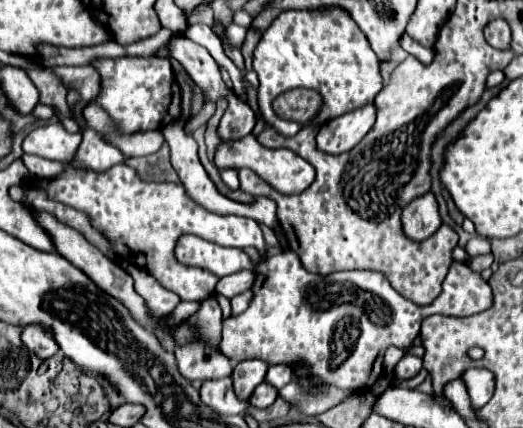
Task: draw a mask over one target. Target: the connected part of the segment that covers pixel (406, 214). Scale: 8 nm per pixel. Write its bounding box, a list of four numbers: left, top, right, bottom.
[401,192,441,240]

